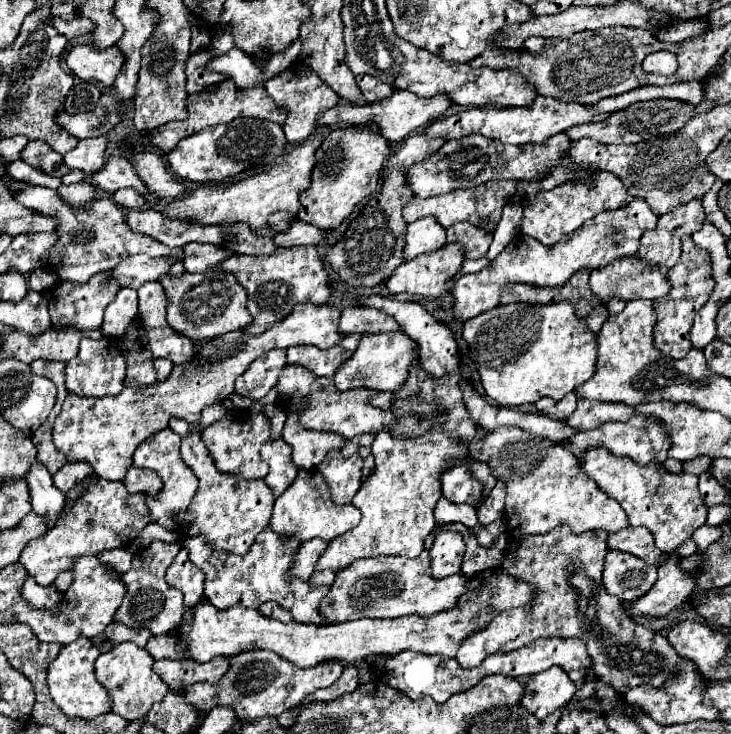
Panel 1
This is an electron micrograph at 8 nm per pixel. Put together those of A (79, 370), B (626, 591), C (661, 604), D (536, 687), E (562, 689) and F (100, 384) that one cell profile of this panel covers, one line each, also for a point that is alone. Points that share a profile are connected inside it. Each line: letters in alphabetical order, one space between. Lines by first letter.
A F
B
C
D E

